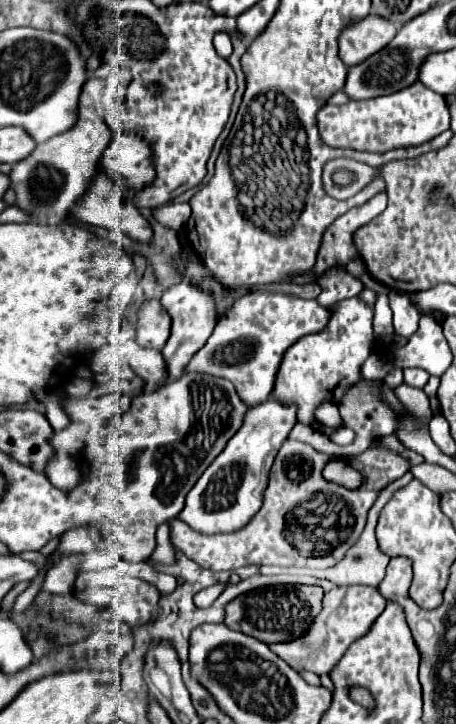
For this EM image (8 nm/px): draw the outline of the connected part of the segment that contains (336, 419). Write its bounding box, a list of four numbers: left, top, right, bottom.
[314,401,342,427]

